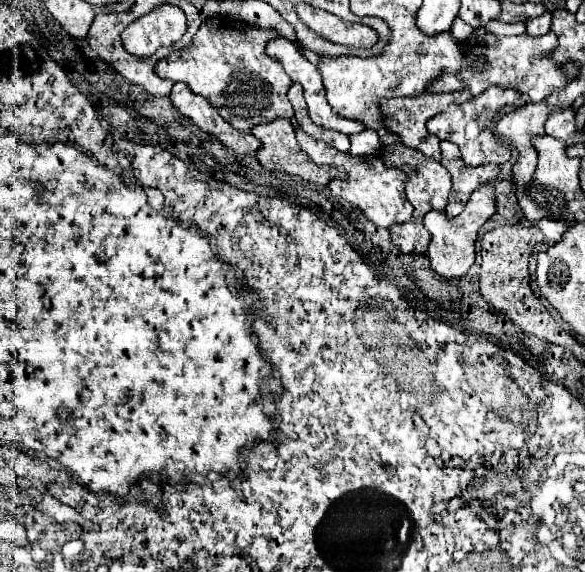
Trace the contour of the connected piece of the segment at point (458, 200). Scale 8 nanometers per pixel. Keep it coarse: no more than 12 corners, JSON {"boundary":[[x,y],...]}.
{"boundary":[[442,141],[440,163],[452,177],[446,215],[464,209],[472,189],[492,183],[498,165],[470,167],[458,145]]}

